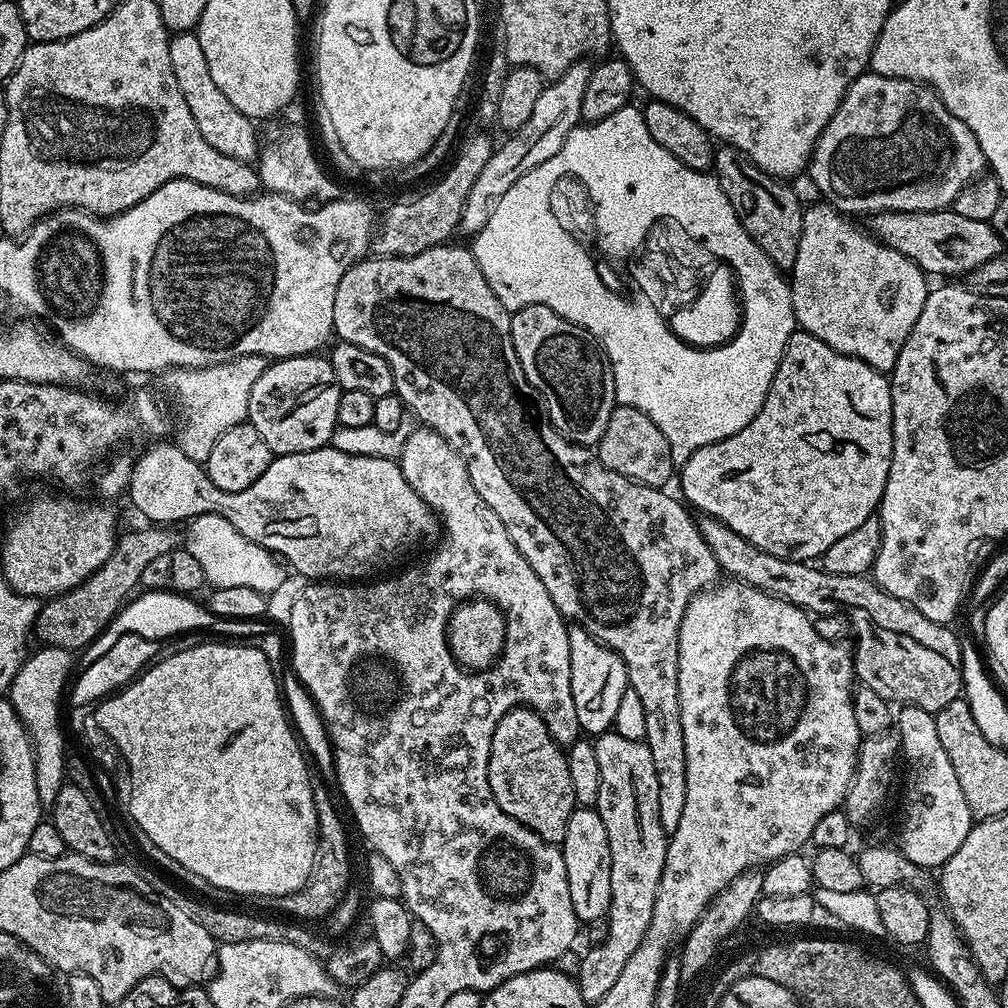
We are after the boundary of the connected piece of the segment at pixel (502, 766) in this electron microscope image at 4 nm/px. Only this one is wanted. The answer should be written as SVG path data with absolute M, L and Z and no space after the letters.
M517 706L506 713L494 730L488 759L488 781L503 812L541 836L544 843L560 846L566 838L570 814L578 805L565 749L551 734L539 711Z

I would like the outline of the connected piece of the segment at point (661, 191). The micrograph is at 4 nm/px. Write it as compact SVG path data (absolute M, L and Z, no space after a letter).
M625 106L619 108L614 110L614 114L610 114L606 118L573 128L566 138L566 142L562 142L558 154L554 154L554 158L546 158L546 162L534 166L534 170L522 174L522 178L518 178L518 182L514 182L514 186L510 186L510 190L506 190L506 194L502 194L502 198L497 202L484 227L475 233L474 240L476 242L472 242L470 247L472 256L478 262L486 282L490 282L490 290L494 290L494 294L498 294L502 306L515 310L525 308L531 304L545 304L547 308L554 310L562 318L566 318L571 324L575 324L577 328L587 333L593 341L600 340L601 345L599 344L599 347L610 365L610 371L614 378L617 405L625 404L631 408L642 410L642 414L646 414L650 418L650 422L654 422L654 426L658 426L658 430L662 430L662 434L666 434L666 442L670 442L670 454L672 455L673 465L683 466L694 453L702 450L702 446L717 444L719 440L725 440L734 434L738 434L738 430L746 427L760 413L762 406L766 402L766 394L770 390L774 374L780 365L780 359L784 357L784 347L788 345L788 339L793 332L797 331L798 325L796 323L796 315L792 309L792 289L789 281L785 277L784 280L780 277L783 276L781 269L777 268L776 263L753 242L750 234L746 234L746 230L740 224L740 219L736 217L736 211L730 206L730 198L726 198L726 194L722 190L722 186L717 182L715 175L708 172L699 172L682 162L678 162L678 158L674 158L674 154L670 154L670 150L658 146L658 142L654 142L654 138L650 138L650 130L646 130L643 111L639 107L632 107Z

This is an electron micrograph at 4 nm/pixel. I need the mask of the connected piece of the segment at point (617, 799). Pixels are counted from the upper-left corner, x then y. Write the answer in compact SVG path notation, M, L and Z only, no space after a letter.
M615 730L595 737L598 754L600 785L595 802L596 813L606 826L606 838L610 838L610 906L606 913L608 937L604 944L592 948L580 960L580 973L574 979L585 1005L594 1006L606 994L610 986L618 982L622 966L630 962L630 954L638 950L646 930L652 924L654 902L662 878L662 870L668 853L669 833L664 831L658 810L658 774L650 758L650 750L644 740L631 741L622 738Z

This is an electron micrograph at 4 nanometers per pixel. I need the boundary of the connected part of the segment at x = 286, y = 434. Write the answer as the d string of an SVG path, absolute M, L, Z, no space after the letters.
M323 355L283 357L269 363L248 395L247 423L262 434L266 446L276 456L313 452L332 439L338 425L338 402L342 391L332 369L331 359Z

